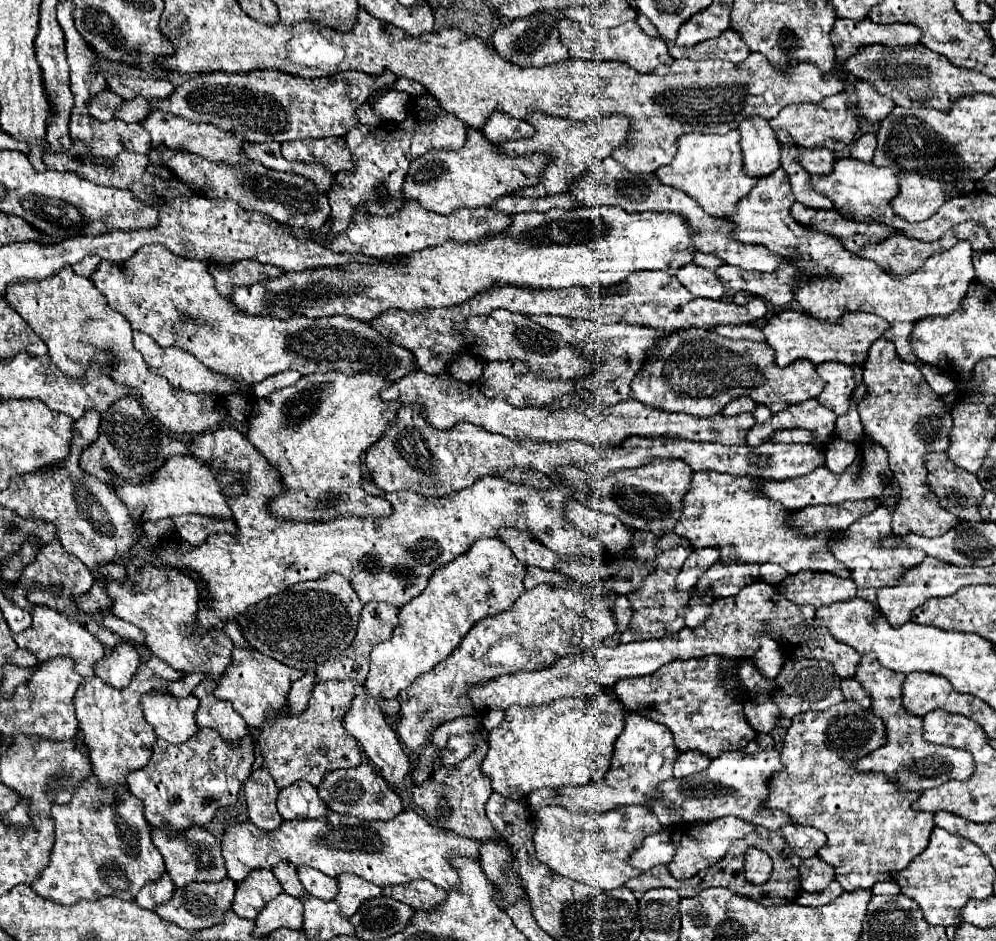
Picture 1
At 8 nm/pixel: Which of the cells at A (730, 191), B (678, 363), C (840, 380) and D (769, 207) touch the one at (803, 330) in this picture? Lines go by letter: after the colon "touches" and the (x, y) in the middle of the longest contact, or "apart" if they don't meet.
A: apart
B: touches (787, 364)
C: touches (835, 360)
D: touches (852, 312)

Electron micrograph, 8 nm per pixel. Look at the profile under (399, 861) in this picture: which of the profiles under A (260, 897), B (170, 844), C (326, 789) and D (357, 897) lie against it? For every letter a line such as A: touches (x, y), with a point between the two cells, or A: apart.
A: touches (252, 871)
B: touches (223, 857)
C: touches (363, 820)
D: touches (362, 878)

